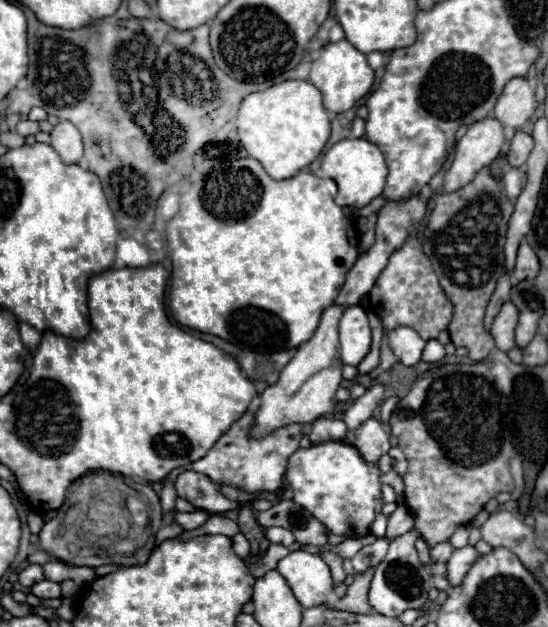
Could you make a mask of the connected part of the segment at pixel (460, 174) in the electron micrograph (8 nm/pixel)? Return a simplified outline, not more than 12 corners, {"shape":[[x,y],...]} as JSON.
{"shape":[[496,118],[474,122],[458,140],[444,194],[490,166],[504,144]]}

